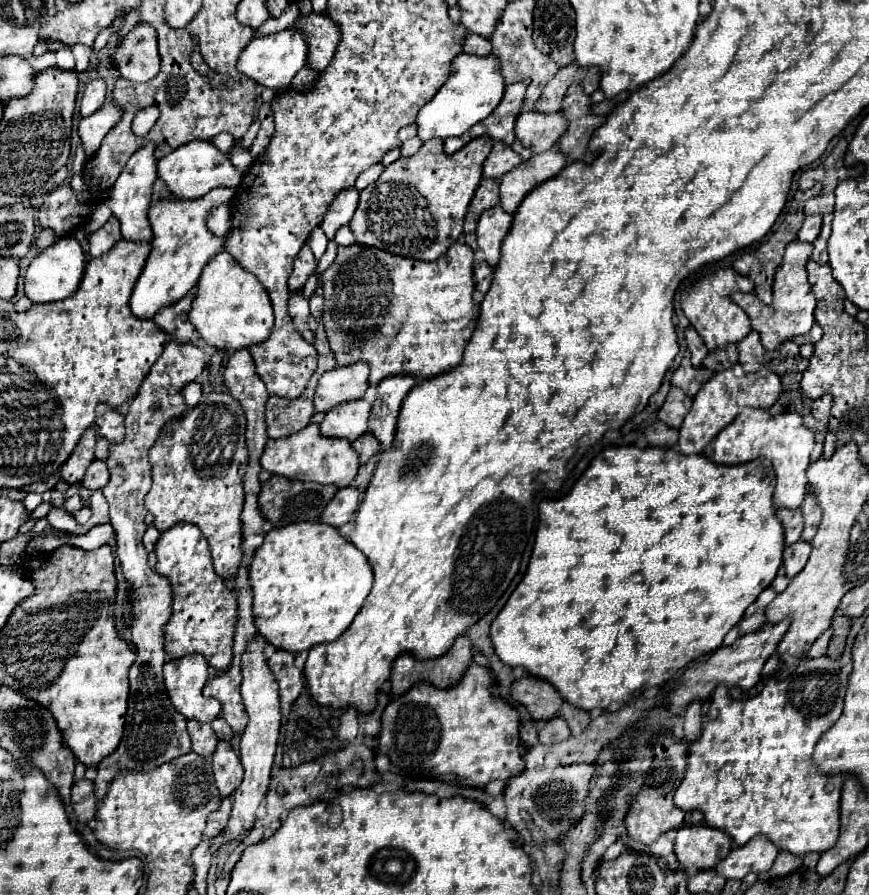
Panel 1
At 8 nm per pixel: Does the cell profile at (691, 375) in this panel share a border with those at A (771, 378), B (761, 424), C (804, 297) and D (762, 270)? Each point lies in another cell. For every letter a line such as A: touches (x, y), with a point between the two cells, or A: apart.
A: touches (702, 385)
B: apart
C: apart
D: apart

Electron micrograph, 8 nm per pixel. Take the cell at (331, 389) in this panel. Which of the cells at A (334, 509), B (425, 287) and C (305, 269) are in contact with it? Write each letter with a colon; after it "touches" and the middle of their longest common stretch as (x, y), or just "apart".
A: apart
B: touches (358, 361)
C: apart

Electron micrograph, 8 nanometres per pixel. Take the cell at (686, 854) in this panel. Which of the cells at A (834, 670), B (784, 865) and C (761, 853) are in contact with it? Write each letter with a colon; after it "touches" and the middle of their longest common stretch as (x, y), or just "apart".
A: touches (721, 831)
B: apart
C: touches (724, 857)

